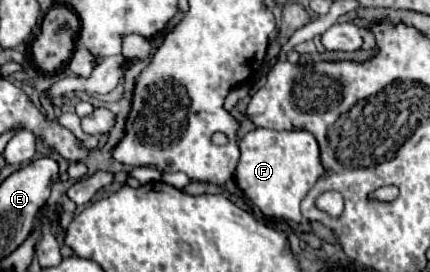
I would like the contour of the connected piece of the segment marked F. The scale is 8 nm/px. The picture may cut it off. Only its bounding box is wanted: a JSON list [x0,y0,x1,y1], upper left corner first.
[234,128,324,223]

